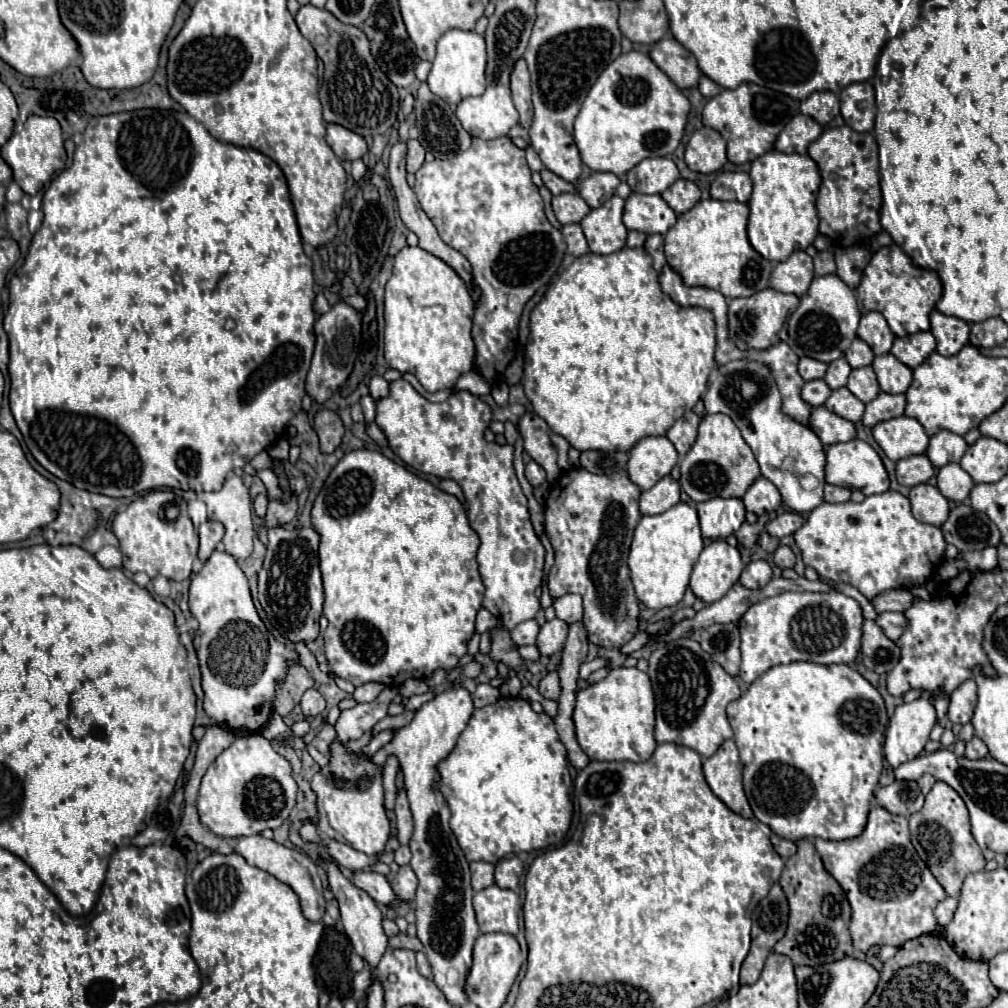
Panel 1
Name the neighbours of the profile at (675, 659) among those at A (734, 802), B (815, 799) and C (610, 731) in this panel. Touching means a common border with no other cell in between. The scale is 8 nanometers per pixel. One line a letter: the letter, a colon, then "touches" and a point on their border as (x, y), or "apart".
A: touches (718, 748)
B: touches (726, 713)
C: touches (654, 706)

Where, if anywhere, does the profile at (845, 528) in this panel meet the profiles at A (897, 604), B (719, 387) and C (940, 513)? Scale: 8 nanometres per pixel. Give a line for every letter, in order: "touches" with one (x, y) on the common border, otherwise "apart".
A: touches (890, 590)
B: touches (814, 508)
C: touches (917, 518)

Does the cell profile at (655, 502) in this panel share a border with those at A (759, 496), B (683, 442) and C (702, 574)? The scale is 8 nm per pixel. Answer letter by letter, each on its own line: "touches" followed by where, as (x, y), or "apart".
A: apart
B: apart
C: apart

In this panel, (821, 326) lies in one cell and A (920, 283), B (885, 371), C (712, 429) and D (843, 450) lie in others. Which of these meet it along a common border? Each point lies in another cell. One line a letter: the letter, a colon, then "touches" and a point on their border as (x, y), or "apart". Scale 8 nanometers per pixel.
A: touches (857, 303)
B: apart
C: apart
D: apart

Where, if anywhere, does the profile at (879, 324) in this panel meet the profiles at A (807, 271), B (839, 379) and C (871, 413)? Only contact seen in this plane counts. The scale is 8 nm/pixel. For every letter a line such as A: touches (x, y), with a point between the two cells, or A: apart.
A: apart
B: apart
C: apart

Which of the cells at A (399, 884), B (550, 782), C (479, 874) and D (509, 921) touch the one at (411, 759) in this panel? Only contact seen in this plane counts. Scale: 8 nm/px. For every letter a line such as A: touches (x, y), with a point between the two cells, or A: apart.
A: touches (417, 880)
B: touches (445, 797)
C: touches (470, 877)
D: touches (475, 913)

